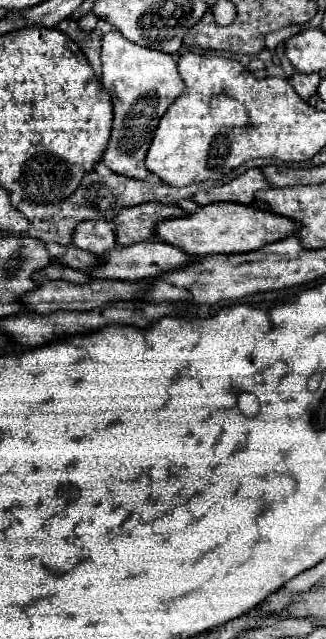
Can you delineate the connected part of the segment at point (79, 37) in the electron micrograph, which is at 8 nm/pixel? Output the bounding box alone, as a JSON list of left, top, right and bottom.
[56,17,102,75]

